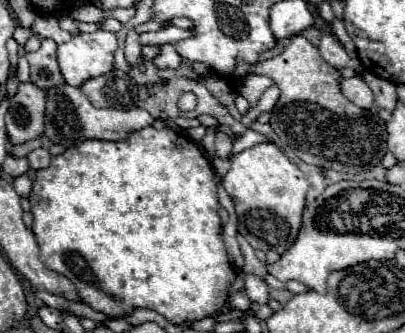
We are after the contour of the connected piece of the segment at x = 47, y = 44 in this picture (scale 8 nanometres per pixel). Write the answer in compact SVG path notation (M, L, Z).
M42 40L40 48L36 52L28 52L26 58L30 62L30 82L34 82L40 90L46 92L50 88L64 84L64 78L56 60L54 40Z

